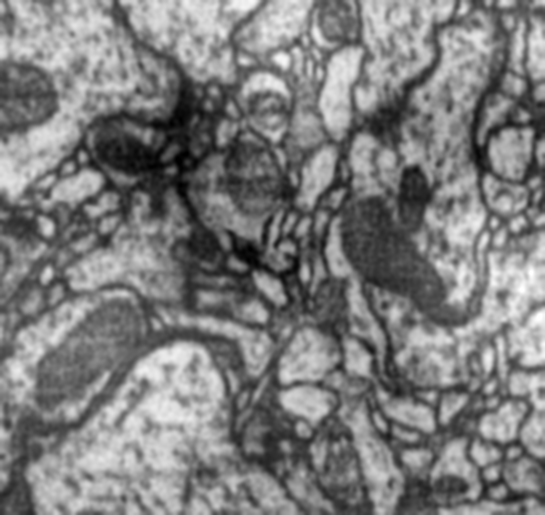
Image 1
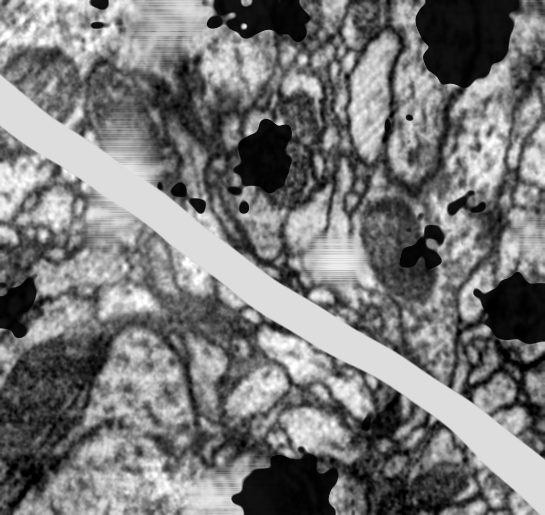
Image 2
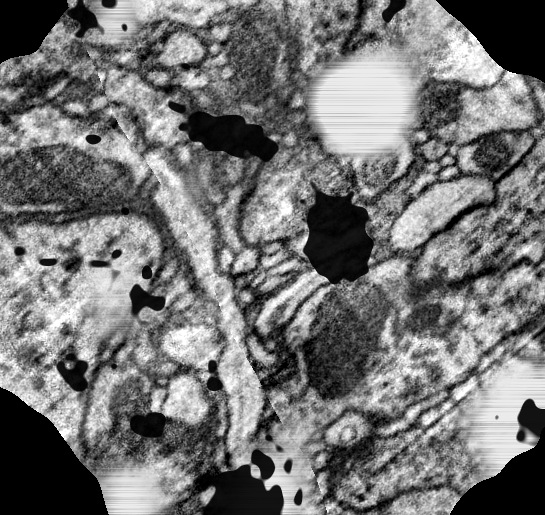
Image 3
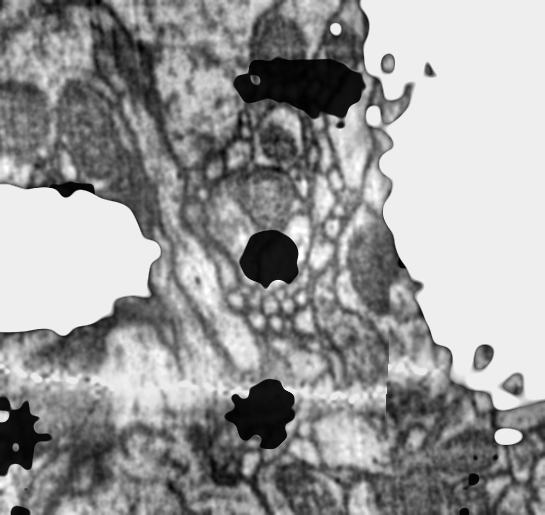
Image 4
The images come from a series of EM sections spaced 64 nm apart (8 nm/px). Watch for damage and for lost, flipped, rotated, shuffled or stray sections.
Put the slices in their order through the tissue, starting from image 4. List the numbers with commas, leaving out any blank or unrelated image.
4, 2, 3, 1

